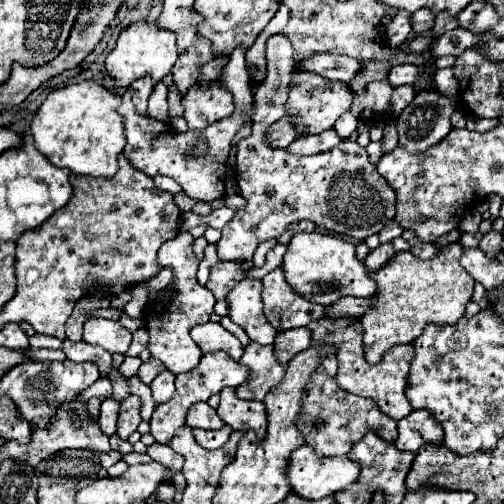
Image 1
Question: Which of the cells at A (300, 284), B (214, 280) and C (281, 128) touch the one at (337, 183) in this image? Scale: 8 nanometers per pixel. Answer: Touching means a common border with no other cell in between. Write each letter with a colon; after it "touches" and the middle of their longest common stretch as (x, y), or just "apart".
A: touches (337, 234)
B: touches (230, 260)
C: touches (269, 132)

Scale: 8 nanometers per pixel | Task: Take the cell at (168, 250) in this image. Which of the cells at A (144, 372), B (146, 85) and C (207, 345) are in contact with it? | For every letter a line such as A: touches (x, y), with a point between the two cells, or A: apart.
A: touches (160, 362)
B: apart
C: touches (193, 339)

